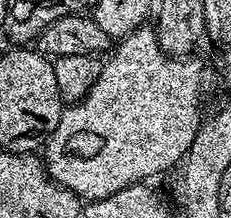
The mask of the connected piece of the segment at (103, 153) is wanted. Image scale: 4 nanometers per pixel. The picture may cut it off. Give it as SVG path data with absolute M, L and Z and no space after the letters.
M149 24L140 26L138 30L131 31L126 38L120 39L112 47L108 57L104 59L99 72L99 80L95 80L91 92L87 92L87 96L83 101L66 105L62 109L59 124L43 147L43 161L49 172L49 177L53 178L63 188L69 189L71 193L77 194L78 198L92 200L94 198L106 198L128 186L135 186L144 183L146 180L153 180L149 178L163 173L164 170L171 169L176 162L178 165L189 153L191 144L203 125L203 118L201 119L201 66L194 58L193 56L169 57L168 54L165 54L163 48L160 47L159 40L156 38L154 27Z

